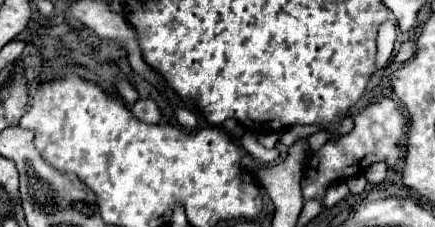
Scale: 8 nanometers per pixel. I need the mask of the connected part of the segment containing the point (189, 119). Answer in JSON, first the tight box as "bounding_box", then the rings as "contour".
{"bounding_box":[173,107,198,130],"contour":[[[173,107],[176,118],[183,128],[194,130],[198,126],[198,115],[190,108]]]}

